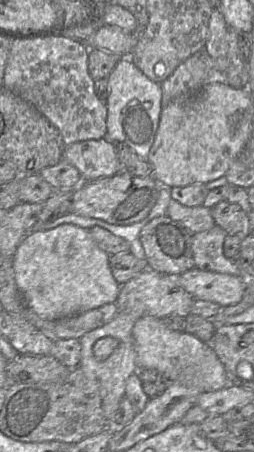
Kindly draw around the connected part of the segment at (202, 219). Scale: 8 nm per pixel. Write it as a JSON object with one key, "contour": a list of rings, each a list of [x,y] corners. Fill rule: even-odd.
{"contour":[[[174,199],[169,202],[167,215],[193,234],[207,231],[216,225],[211,209],[203,206],[184,206]]]}

